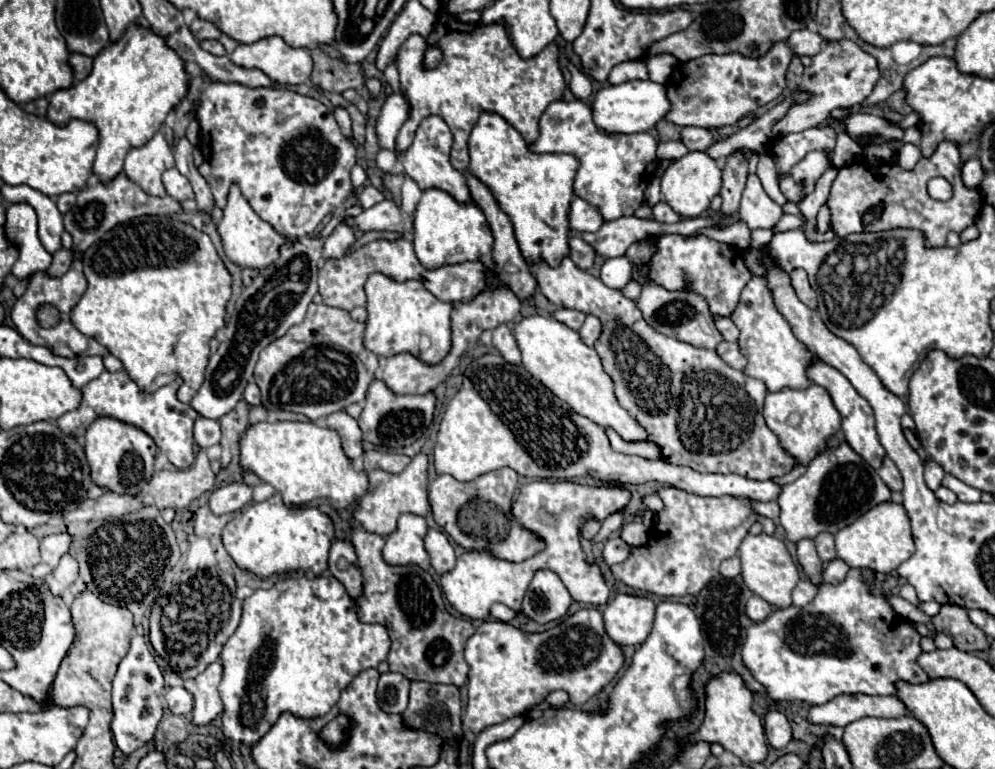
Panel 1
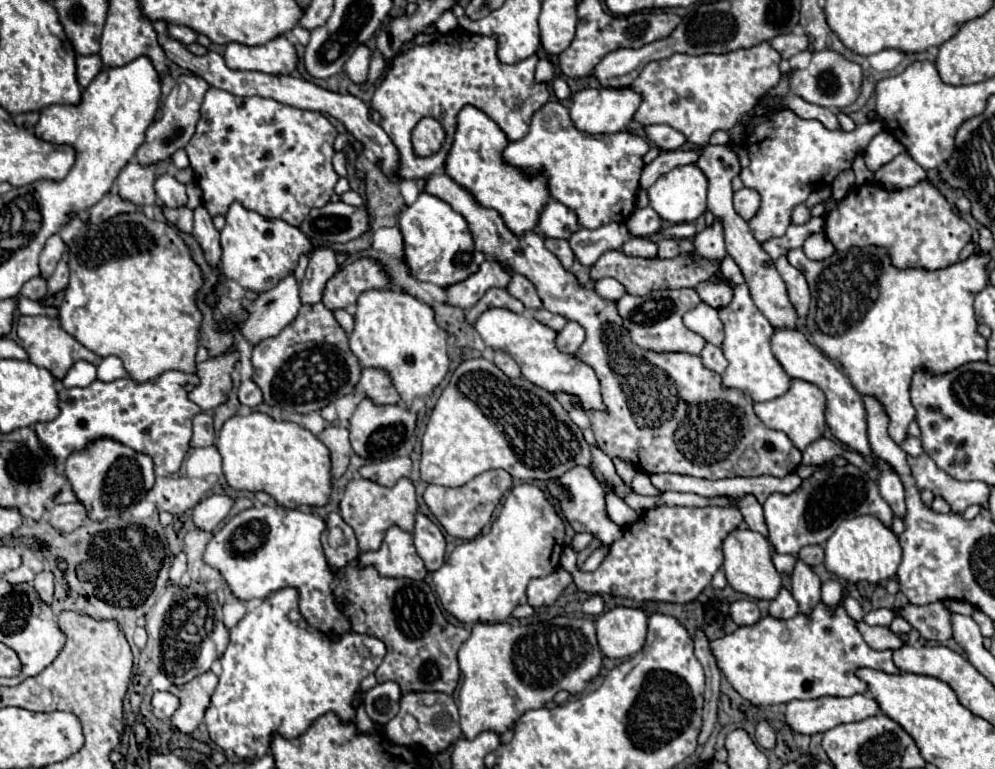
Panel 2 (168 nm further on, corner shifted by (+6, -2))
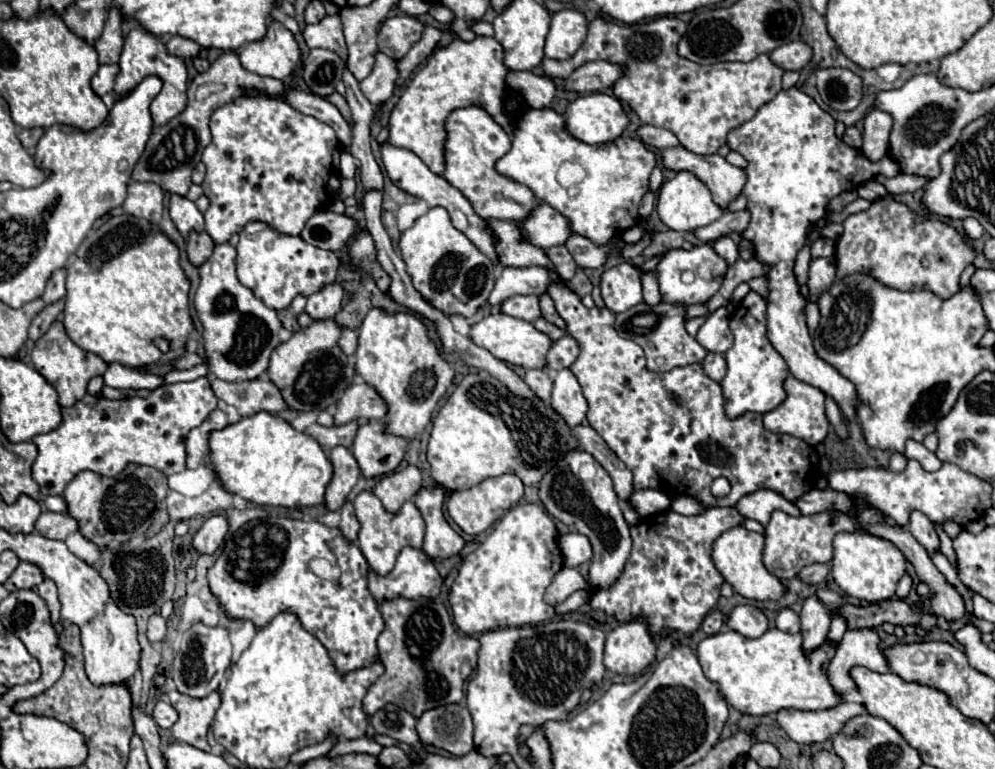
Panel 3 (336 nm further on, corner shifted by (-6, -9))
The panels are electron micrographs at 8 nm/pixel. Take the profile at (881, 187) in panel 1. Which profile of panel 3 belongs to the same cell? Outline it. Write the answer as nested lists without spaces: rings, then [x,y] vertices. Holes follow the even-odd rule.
[[[889,197],[877,199],[867,211],[847,217],[835,251],[837,277],[871,273],[877,281],[899,291],[929,289],[941,299],[959,291],[959,275],[975,261],[975,257],[977,251],[973,243],[959,235],[951,225],[933,219],[917,223],[917,215],[905,203]],[[923,259],[929,261],[927,267],[923,267]]]

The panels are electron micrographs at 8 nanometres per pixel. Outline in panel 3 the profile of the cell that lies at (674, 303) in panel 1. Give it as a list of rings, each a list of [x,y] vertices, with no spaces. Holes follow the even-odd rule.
[[[639,303],[623,313],[617,313],[615,329],[619,331],[621,337],[635,341],[641,345],[647,357],[647,369],[651,371],[671,371],[675,367],[691,365],[691,363],[701,363],[703,357],[709,353],[695,337],[691,337],[685,331],[685,315],[687,315],[687,305],[671,305],[671,303],[659,303],[655,307],[647,303]]]

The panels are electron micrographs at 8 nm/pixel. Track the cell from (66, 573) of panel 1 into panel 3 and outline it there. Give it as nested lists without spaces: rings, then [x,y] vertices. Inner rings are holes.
[[[45,579],[39,587],[37,587],[37,593],[45,599],[49,611],[51,611],[51,621],[53,625],[59,623],[59,599],[57,599],[57,585],[51,581],[51,579]]]

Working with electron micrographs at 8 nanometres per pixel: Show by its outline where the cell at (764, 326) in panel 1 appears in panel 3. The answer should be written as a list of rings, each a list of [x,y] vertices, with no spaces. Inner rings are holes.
[[[751,291],[733,311],[729,327],[735,337],[735,343],[725,353],[727,375],[721,381],[727,415],[739,417],[747,411],[767,413],[779,407],[787,397],[783,383],[789,377],[789,369],[785,359],[773,349],[767,339],[767,303],[755,291]]]

